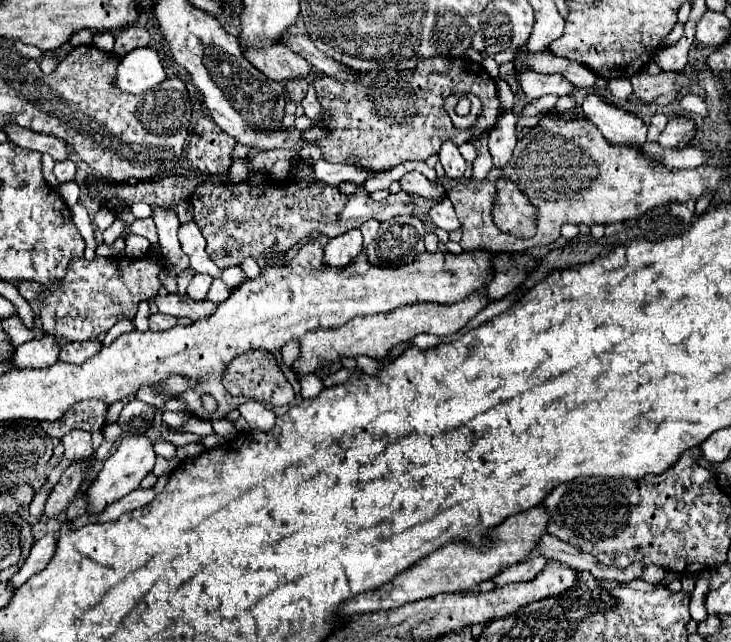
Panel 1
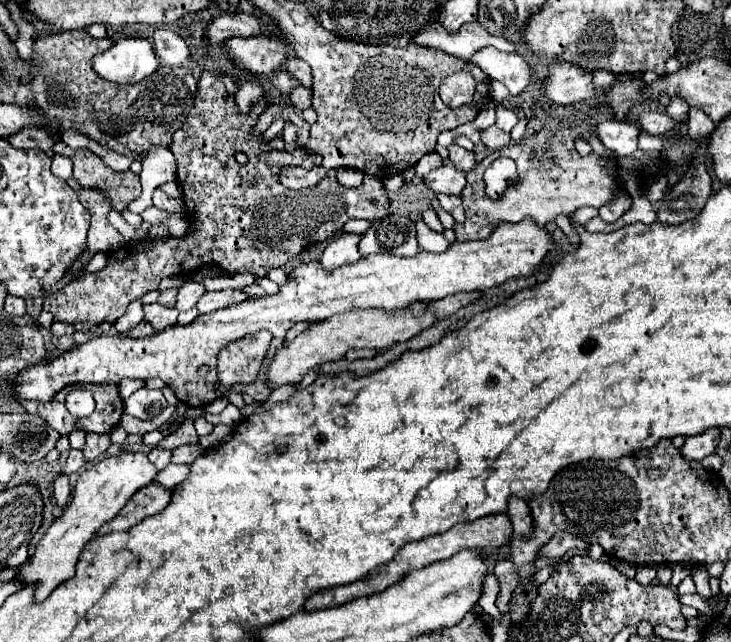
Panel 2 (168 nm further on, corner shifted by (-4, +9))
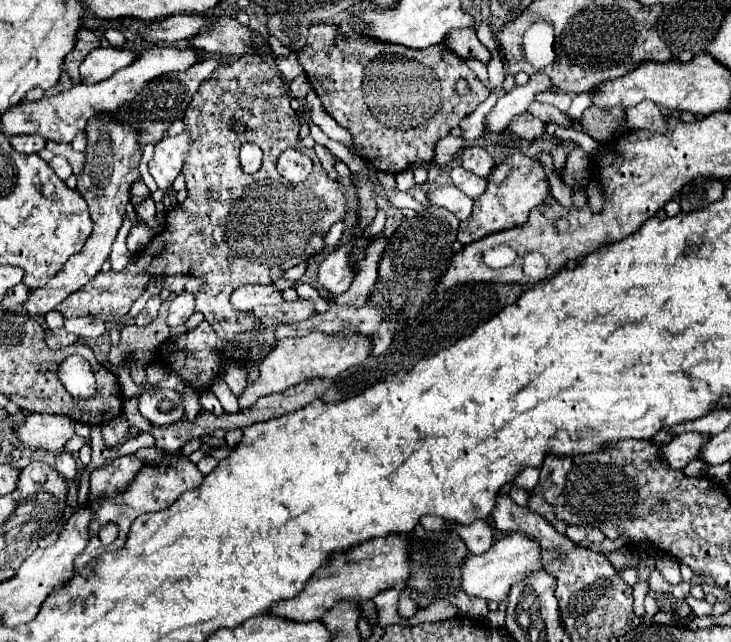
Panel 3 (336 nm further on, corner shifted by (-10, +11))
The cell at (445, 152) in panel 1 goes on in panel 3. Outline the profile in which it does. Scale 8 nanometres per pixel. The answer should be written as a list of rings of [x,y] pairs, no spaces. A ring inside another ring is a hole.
[[[466,147],[462,151],[462,167],[480,177],[488,177],[492,173],[494,165],[496,165],[494,159],[482,147]]]

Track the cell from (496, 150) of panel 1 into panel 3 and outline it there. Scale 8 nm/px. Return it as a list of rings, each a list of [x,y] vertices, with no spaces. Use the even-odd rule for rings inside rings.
[[[503,89],[490,93],[490,97],[488,97],[484,103],[480,103],[468,117],[464,117],[464,119],[460,121],[460,129],[462,129],[462,135],[460,135],[460,137],[462,137],[462,139],[476,141],[476,139],[480,139],[480,137],[484,135],[484,117],[486,117],[486,113],[496,105],[499,97],[503,95]]]

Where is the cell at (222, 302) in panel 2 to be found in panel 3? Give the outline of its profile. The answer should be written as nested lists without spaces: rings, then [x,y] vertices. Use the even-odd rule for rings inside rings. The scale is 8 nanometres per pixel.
[[[242,285],[232,293],[232,305],[242,311],[252,311],[260,305],[282,303],[282,291],[274,285]]]

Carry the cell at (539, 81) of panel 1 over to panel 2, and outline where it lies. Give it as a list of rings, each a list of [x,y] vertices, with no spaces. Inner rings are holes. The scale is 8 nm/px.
[[[494,47],[478,51],[472,61],[492,79],[504,83],[510,95],[520,95],[530,81],[534,81],[534,69],[518,53],[504,53]]]

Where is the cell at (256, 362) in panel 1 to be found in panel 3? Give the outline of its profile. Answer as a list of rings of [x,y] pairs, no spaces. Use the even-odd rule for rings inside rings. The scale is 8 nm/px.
[[[262,55],[230,57],[226,67],[218,67],[188,103],[184,125],[192,133],[192,149],[182,169],[188,197],[168,211],[166,229],[150,241],[134,263],[128,263],[120,273],[98,273],[90,283],[66,297],[56,307],[62,317],[92,315],[112,323],[128,315],[132,303],[144,293],[150,275],[182,273],[204,281],[194,295],[194,309],[206,317],[224,341],[232,343],[238,333],[261,328],[251,311],[236,310],[230,305],[232,291],[244,283],[274,283],[290,267],[320,253],[328,229],[344,219],[346,199],[342,197],[342,185],[328,179],[316,157],[312,185],[292,185],[278,175],[278,155],[299,146],[300,119],[290,107],[280,71]],[[232,119],[246,123],[244,135],[236,135],[230,129]],[[242,143],[256,143],[264,151],[264,163],[254,175],[246,175],[238,163]]]

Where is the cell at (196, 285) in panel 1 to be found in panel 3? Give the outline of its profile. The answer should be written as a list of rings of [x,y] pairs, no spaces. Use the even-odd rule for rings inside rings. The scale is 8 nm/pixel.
[[[180,293],[168,309],[168,327],[178,327],[188,321],[188,317],[194,313],[194,293]]]

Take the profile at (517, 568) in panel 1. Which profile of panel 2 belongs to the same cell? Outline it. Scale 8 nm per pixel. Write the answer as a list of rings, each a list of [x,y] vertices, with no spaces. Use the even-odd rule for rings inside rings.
[[[554,535],[546,545],[540,547],[538,557],[540,559],[560,559],[562,555],[566,555],[570,549],[586,549],[588,545],[580,539],[574,539],[572,535]]]

